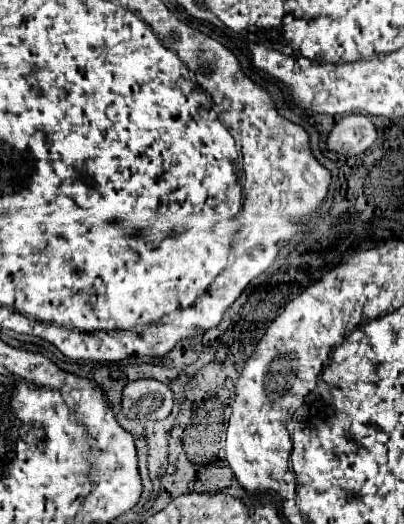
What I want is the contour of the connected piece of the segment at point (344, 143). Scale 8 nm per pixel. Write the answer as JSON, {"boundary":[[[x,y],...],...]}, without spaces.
{"boundary":[[[347,115],[329,133],[329,149],[343,155],[359,155],[377,139],[377,129],[367,115]]]}

